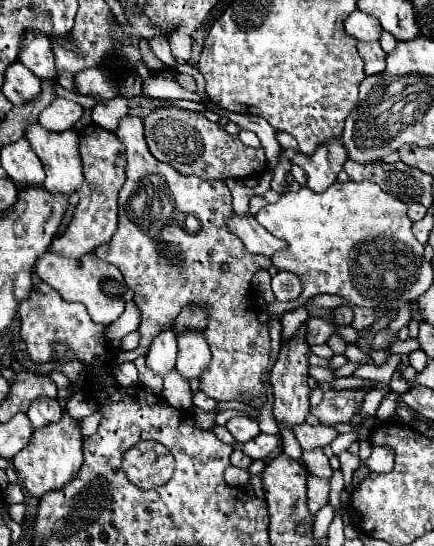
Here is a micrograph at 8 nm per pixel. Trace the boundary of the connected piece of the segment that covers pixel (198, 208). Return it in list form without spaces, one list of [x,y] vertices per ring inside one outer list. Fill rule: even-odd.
[[[135,115],[121,117],[115,135],[121,139],[121,143],[127,149],[127,181],[119,191],[119,229],[109,243],[95,249],[95,255],[119,267],[127,287],[135,293],[133,301],[141,311],[141,325],[139,325],[141,341],[137,349],[130,352],[119,351],[107,360],[111,360],[113,365],[119,365],[125,361],[134,361],[141,355],[145,356],[155,335],[171,329],[173,319],[181,313],[181,309],[193,303],[205,309],[207,313],[207,327],[203,335],[213,353],[207,371],[199,379],[201,381],[199,389],[205,395],[213,397],[215,401],[235,401],[235,399],[245,401],[247,391],[259,391],[259,397],[251,399],[249,403],[255,409],[261,409],[267,401],[265,395],[267,387],[263,379],[267,379],[271,367],[271,339],[269,339],[267,325],[259,321],[257,297],[249,287],[251,287],[253,273],[257,273],[259,269],[269,269],[271,259],[265,255],[249,253],[243,241],[227,229],[225,219],[233,213],[233,207],[231,207],[231,191],[225,185],[225,181],[205,181],[205,179],[195,179],[195,175],[185,177],[179,175],[171,165],[157,161],[147,149],[143,137],[143,123]]]

